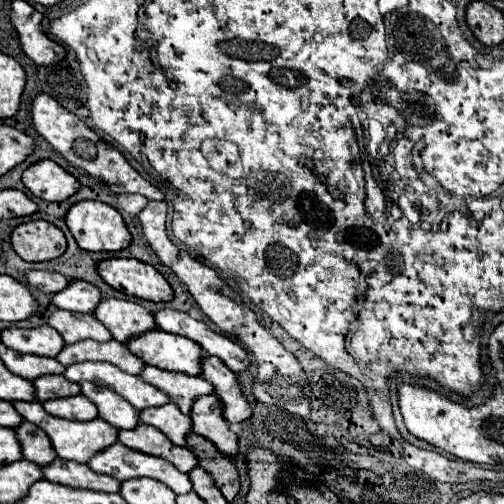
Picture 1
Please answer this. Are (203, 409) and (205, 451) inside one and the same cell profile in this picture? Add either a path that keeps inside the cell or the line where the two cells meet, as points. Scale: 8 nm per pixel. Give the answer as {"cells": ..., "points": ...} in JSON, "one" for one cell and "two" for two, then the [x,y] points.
{"cells":"two","points":[[192,431],[207,438],[220,452],[231,456],[231,459],[233,459]]}

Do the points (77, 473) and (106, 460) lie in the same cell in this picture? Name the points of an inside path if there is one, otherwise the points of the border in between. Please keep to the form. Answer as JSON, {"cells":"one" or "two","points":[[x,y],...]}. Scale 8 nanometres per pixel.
{"cells":"two","points":[[87,464],[94,472],[112,476],[112,478],[120,480],[121,483]]}

